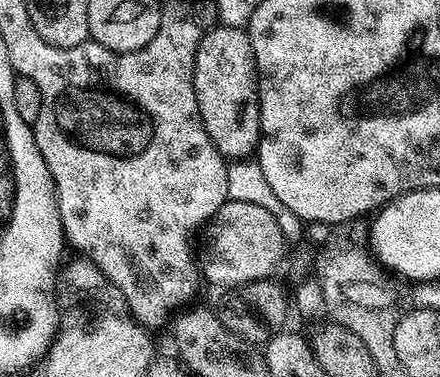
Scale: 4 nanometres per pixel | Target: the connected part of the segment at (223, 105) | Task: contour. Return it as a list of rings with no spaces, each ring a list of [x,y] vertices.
[[[217,26],[203,35],[196,50],[194,63],[194,89],[200,118],[214,149],[230,162],[242,162],[255,155],[258,137],[262,134],[258,109],[258,70],[254,67],[254,51],[250,37],[243,29]]]

